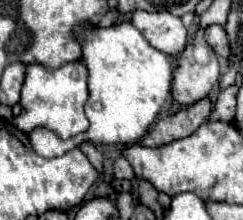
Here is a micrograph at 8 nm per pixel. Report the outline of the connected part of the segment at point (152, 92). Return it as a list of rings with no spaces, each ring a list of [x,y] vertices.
[[[122,22],[110,28],[94,28],[94,26],[76,26],[76,32],[80,34],[80,42],[82,42],[82,58],[84,64],[90,72],[88,76],[88,90],[90,90],[90,98],[86,104],[86,114],[90,118],[90,128],[84,136],[72,136],[68,140],[60,140],[54,138],[54,134],[46,128],[34,128],[30,132],[30,144],[34,148],[36,154],[44,156],[44,158],[54,158],[54,156],[62,156],[64,152],[76,148],[80,142],[88,140],[94,144],[136,144],[152,126],[152,122],[158,118],[158,112],[162,110],[166,98],[168,98],[168,90],[172,84],[172,66],[170,60],[164,52],[152,48],[146,38],[130,24],[130,22]]]

